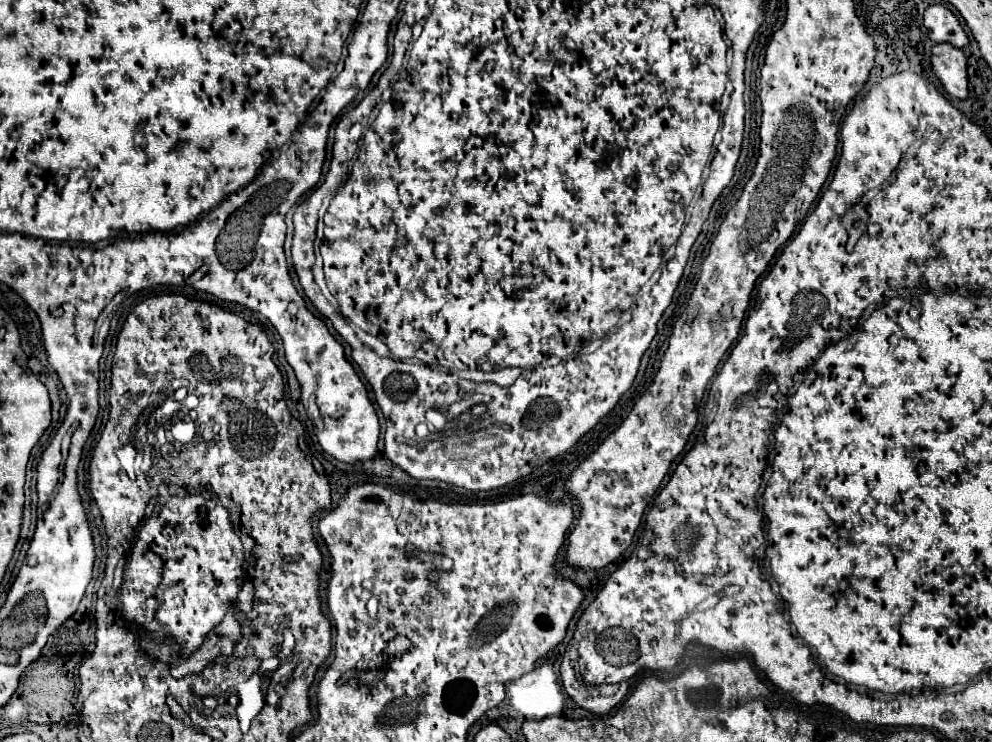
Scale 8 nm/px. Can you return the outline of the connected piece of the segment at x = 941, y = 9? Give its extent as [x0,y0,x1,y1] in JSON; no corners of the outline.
[923,5,969,47]

